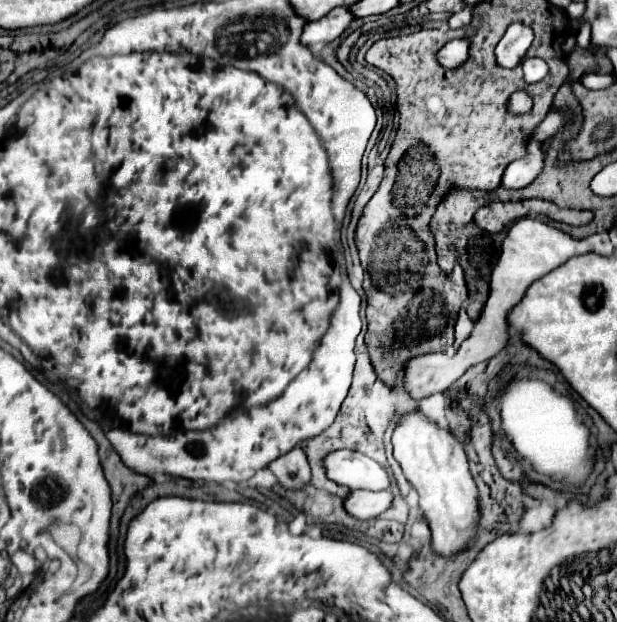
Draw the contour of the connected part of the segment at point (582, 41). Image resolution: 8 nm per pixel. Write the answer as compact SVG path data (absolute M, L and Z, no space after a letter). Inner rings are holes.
M584 23L576 35L577 43L578 45L580 45L580 47L589 49L593 52L593 54L596 54L596 52L593 50L593 45L591 43L590 36L591 27L589 23Z

